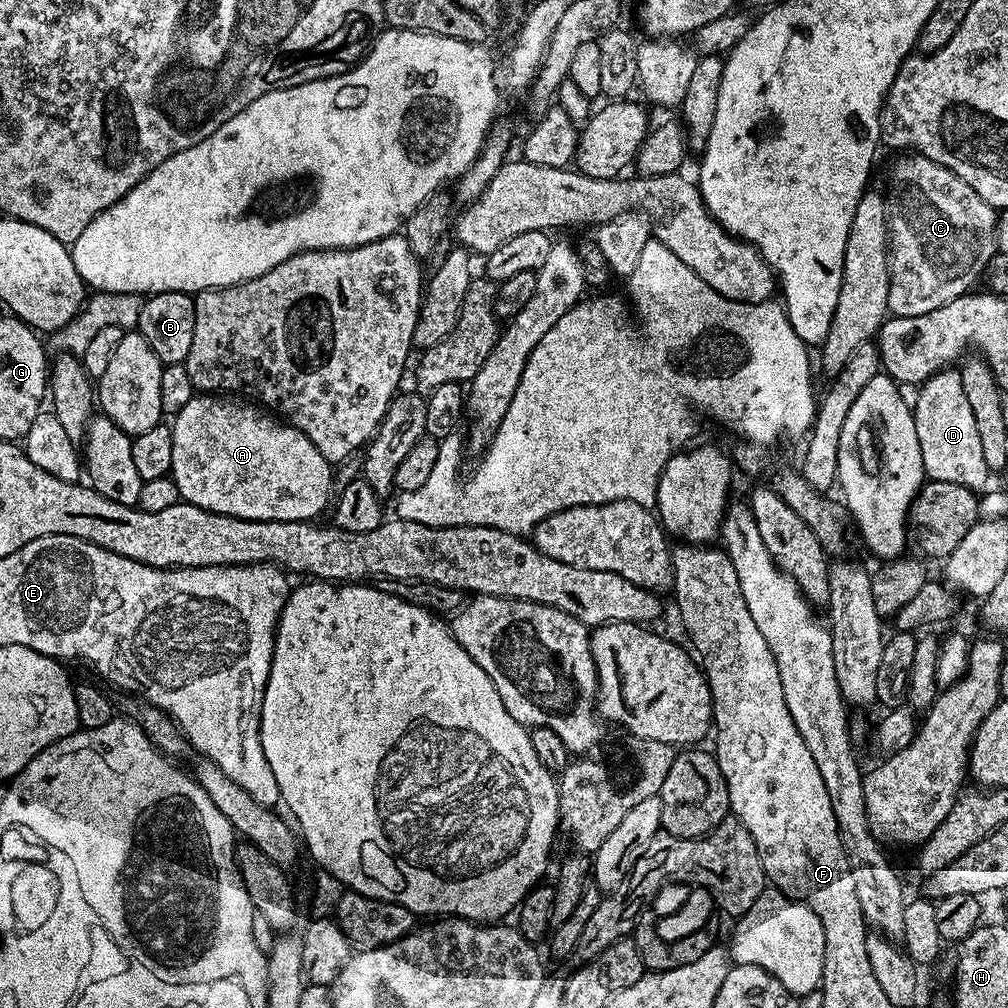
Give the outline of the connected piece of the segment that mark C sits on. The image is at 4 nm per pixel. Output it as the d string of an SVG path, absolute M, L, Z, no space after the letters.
M904 154L888 176L888 239L890 241L890 298L892 316L930 314L954 298L971 293L976 279L985 275L996 252L997 209L983 200L958 174L919 154Z

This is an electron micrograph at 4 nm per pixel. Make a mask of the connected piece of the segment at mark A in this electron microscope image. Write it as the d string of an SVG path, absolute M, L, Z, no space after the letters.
M197 394L186 402L186 406L182 406L170 427L174 438L174 462L170 475L176 481L180 499L185 504L239 520L312 522L327 504L329 507L333 499L334 468L326 458L322 458L322 454L318 454L318 446L314 446L306 434L261 410L255 403L240 398L225 398L220 394Z

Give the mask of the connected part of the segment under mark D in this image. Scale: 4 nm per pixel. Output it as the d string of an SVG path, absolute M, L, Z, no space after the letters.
M941 370L919 385L920 393L912 408L914 426L918 430L918 446L922 450L922 466L928 480L938 482L958 482L980 490L990 479L986 458L982 458L982 445L978 439L978 429L970 401L962 390L959 371Z

